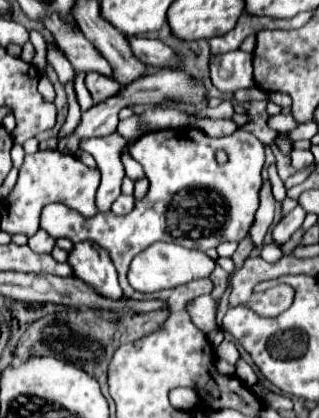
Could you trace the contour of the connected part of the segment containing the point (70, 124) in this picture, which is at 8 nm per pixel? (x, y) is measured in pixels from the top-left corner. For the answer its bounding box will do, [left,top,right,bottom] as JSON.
[58,81,82,139]

